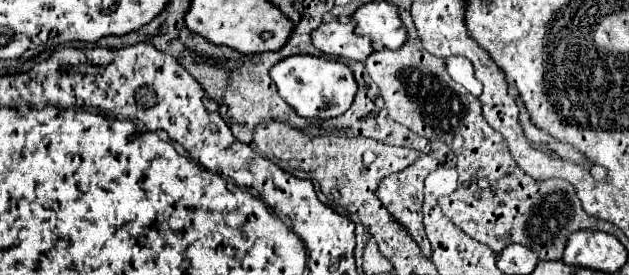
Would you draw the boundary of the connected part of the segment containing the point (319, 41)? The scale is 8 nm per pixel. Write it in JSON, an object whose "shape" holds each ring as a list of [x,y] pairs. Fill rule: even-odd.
{"shape":[[[324,22],[318,30],[312,32],[312,44],[322,50],[324,54],[336,56],[336,58],[350,58],[364,62],[366,56],[374,52],[372,40],[366,40],[366,36],[354,34],[352,22]]]}

